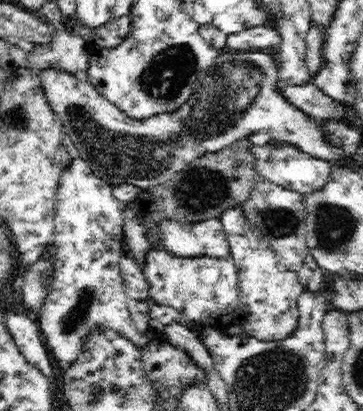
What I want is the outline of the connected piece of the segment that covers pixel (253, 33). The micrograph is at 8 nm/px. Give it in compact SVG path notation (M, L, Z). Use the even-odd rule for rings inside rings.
M257 26L239 32L238 34L228 34L226 47L224 50L247 48L272 48L277 50L282 44L282 37L276 29L264 26Z

